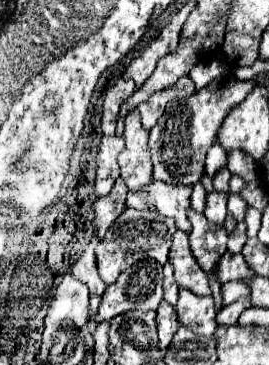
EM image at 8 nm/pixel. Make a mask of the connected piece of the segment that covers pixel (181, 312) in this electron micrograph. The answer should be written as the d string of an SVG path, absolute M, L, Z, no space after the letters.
M179 290L179 302L175 306L177 318L183 326L187 326L189 330L193 330L195 334L213 338L215 330L217 330L217 322L215 322L215 304L213 298L199 298L195 294L191 294L189 290Z

